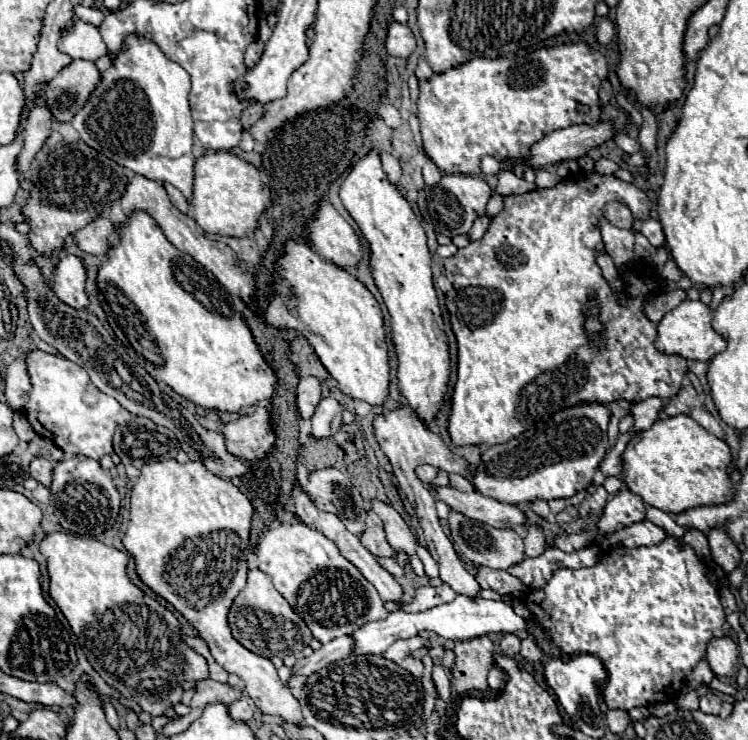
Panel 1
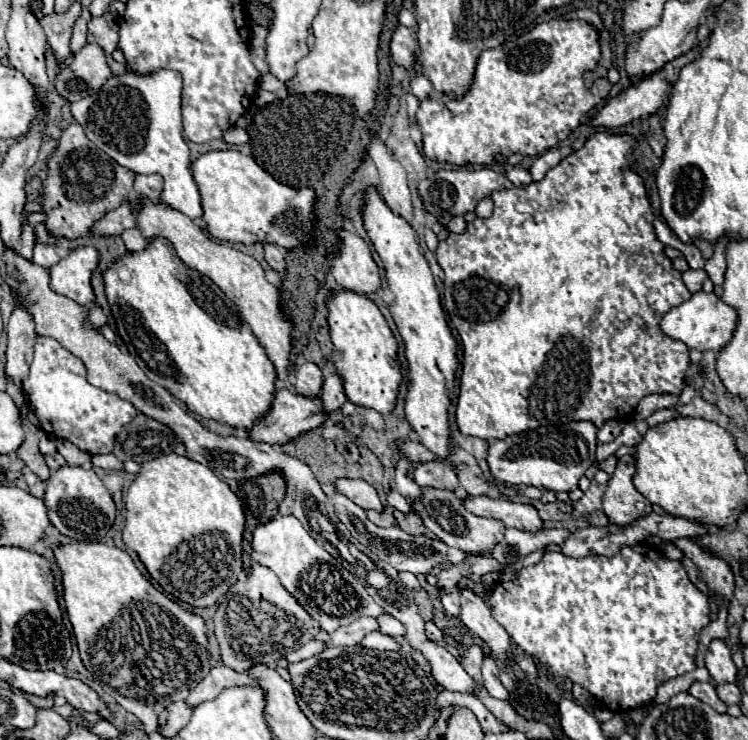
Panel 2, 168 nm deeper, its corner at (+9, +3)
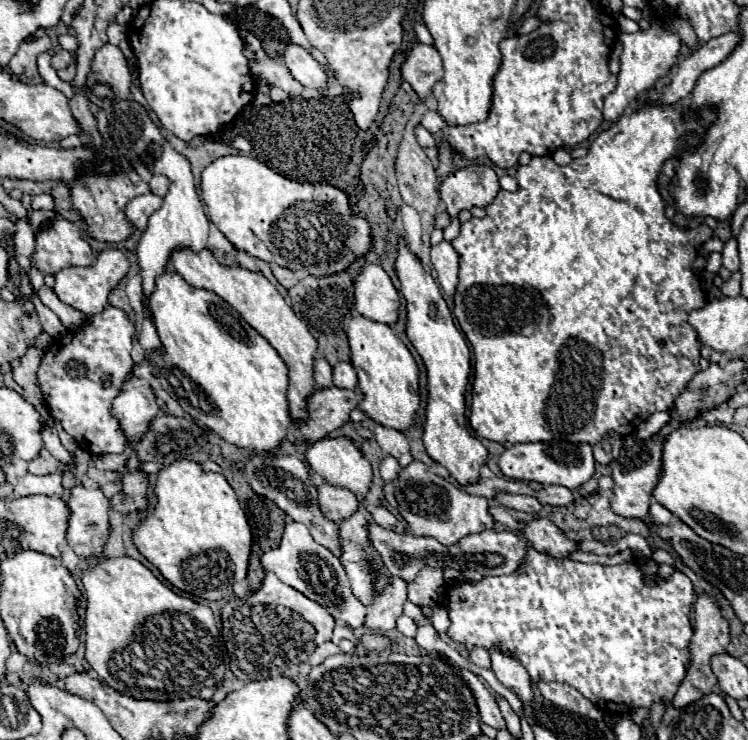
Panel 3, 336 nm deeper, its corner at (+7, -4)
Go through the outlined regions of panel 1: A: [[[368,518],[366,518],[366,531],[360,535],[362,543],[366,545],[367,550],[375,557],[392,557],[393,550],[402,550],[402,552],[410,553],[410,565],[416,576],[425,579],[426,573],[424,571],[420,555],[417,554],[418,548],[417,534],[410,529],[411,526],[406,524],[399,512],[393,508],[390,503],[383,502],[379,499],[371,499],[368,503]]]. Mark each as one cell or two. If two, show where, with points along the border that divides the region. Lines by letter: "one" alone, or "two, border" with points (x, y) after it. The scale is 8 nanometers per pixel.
A: two, border (369, 510), (373, 511), (381, 520), (386, 539), (392, 550)

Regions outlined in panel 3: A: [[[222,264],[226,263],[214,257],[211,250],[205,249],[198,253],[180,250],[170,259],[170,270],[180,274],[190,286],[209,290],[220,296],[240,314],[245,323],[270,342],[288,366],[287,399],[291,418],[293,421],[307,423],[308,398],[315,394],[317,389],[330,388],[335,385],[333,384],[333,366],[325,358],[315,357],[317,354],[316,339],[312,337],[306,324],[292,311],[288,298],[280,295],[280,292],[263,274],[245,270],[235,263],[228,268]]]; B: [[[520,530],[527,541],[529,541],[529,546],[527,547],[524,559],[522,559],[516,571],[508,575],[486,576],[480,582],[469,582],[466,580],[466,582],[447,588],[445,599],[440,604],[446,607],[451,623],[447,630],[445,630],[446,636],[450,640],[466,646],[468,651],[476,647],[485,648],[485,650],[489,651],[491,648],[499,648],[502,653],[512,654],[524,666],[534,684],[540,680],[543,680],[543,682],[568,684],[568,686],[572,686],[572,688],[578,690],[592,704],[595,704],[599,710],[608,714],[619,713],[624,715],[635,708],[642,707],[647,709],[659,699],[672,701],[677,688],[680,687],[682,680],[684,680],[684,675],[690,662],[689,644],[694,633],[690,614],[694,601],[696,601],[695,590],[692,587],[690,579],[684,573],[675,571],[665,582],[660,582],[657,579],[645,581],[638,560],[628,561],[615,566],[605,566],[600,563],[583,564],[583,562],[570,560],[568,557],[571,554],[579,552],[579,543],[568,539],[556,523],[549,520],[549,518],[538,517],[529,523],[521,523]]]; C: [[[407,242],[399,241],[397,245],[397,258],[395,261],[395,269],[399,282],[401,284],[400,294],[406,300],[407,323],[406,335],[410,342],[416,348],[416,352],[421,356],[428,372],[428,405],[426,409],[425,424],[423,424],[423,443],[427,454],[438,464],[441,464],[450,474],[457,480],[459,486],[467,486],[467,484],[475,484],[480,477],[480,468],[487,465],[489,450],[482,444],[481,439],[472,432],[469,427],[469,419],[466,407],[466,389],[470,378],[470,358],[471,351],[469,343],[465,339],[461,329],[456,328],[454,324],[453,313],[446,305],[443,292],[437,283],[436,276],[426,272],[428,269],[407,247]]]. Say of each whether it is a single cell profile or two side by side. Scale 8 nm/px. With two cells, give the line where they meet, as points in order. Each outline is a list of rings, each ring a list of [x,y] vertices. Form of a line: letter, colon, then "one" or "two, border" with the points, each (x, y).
A: two, border (316, 358), (313, 364), (313, 379), (317, 388)
B: two, border (529, 546), (560, 559), (568, 558)
C: one

